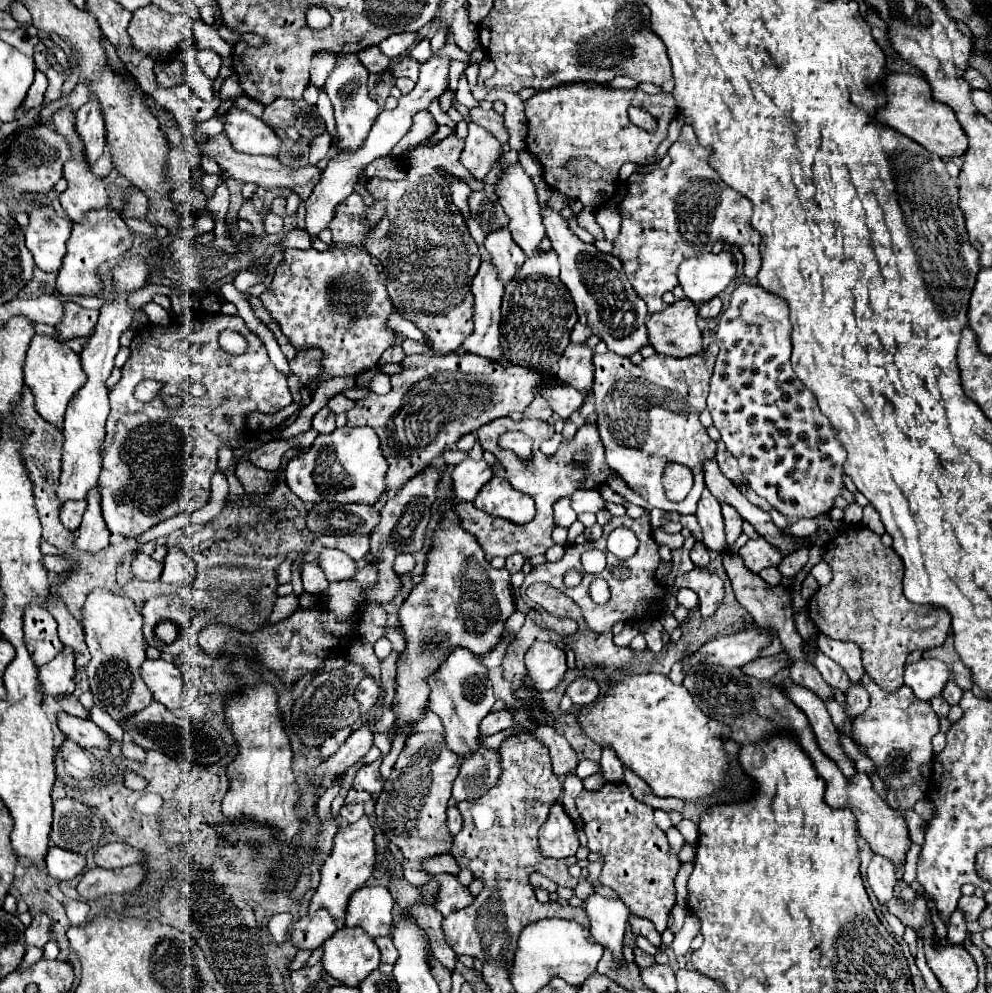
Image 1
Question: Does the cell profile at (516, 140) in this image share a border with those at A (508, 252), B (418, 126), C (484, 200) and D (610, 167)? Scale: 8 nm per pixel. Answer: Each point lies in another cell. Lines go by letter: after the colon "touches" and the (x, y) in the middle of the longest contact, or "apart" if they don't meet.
A: apart
B: apart
C: apart
D: touches (526, 124)

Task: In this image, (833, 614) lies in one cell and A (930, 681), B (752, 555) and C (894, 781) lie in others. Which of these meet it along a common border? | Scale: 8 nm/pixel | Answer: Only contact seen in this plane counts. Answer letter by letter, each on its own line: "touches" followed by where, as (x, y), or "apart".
A: touches (903, 674)
B: apart
C: touches (880, 686)

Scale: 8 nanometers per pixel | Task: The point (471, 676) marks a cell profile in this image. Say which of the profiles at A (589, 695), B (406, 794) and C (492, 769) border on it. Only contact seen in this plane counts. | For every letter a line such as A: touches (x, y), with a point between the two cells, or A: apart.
A: apart
B: touches (450, 750)
C: touches (471, 754)

